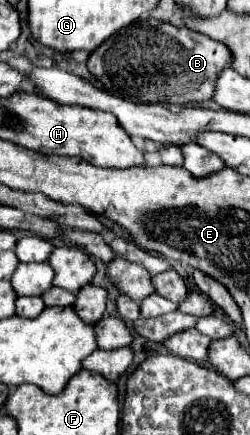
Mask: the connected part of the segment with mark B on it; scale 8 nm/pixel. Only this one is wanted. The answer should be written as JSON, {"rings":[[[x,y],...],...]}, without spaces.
{"rings":[[[140,17],[94,49],[86,65],[106,91],[116,97],[138,103],[184,105],[212,97],[214,77],[230,65],[230,51],[220,41],[202,33],[152,17]]]}

